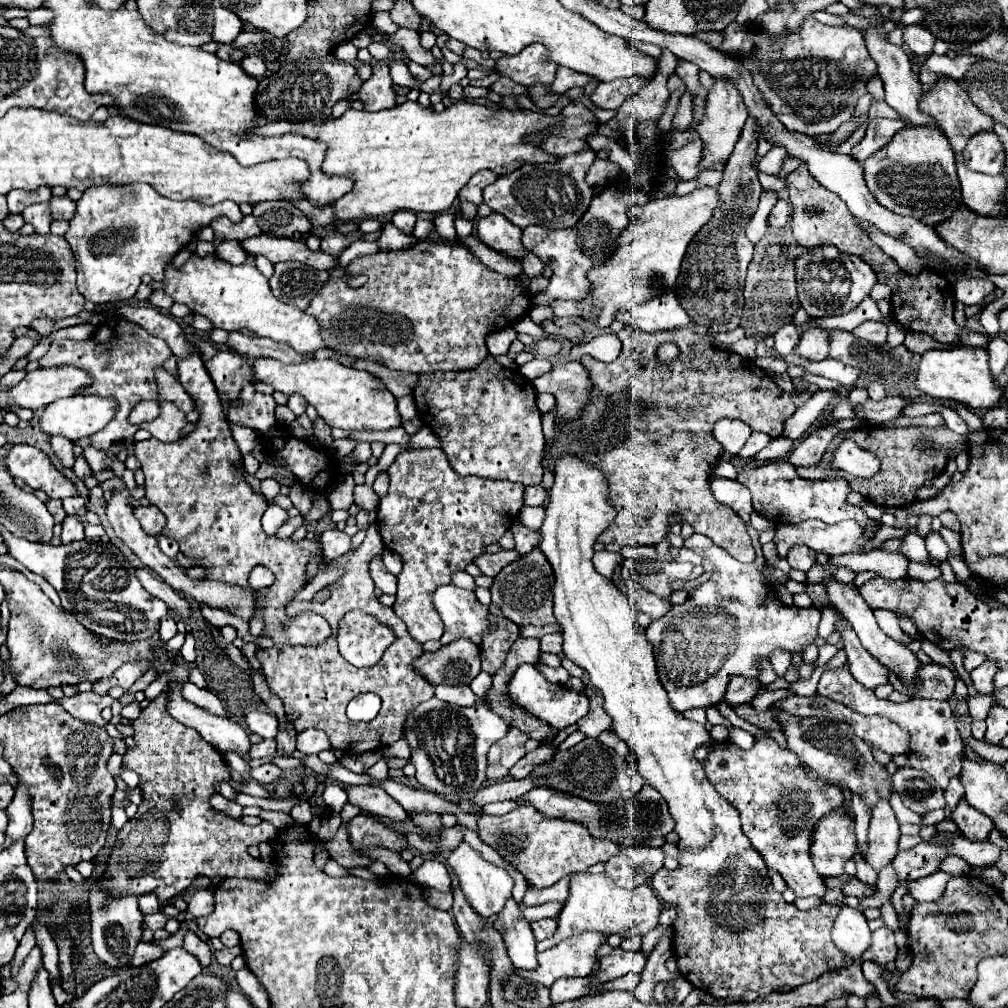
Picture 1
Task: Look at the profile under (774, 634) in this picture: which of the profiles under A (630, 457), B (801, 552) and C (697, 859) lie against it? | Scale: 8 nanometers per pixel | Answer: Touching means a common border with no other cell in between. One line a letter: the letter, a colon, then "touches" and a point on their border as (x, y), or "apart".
A: touches (720, 547)
B: apart
C: touches (658, 674)

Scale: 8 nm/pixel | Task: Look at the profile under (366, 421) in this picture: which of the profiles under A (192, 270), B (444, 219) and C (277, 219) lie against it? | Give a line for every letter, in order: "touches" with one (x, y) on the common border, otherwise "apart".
A: touches (346, 363)
B: apart
C: apart

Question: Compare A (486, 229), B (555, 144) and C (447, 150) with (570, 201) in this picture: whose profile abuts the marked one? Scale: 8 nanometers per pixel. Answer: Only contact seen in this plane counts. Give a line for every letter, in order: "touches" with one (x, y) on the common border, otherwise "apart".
A: touches (508, 219)
B: touches (572, 153)
C: touches (527, 162)

